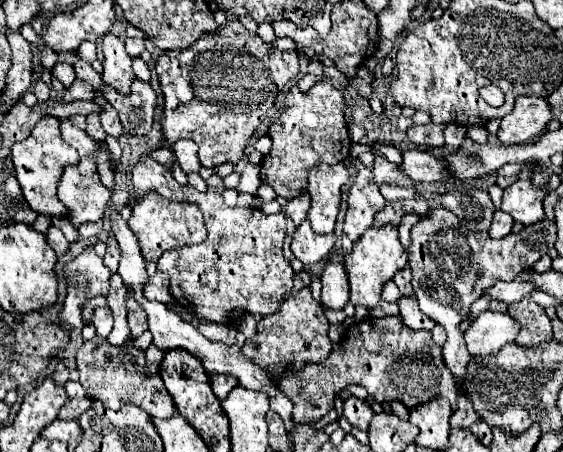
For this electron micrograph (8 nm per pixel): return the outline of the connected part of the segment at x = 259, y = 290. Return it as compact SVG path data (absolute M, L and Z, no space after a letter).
M152 158L138 160L138 164L132 170L132 184L136 190L136 200L140 200L140 196L144 196L144 192L154 190L154 192L162 194L164 198L168 198L170 202L196 204L200 208L200 212L204 214L204 220L208 226L206 240L196 246L168 250L158 260L158 272L166 272L170 276L170 282L172 282L170 294L174 296L174 300L180 306L188 308L188 312L192 312L192 316L198 316L198 318L204 318L204 320L216 322L216 324L238 324L244 314L270 316L272 312L280 310L280 304L284 302L286 294L290 292L292 278L294 278L294 270L292 270L290 262L282 256L282 242L286 238L286 216L282 212L274 214L274 216L266 216L258 208L254 208L254 210L252 208L230 208L222 200L224 184L222 184L222 178L218 178L216 174L212 178L208 178L208 190L204 194L200 194L192 186L180 186L174 180L174 176Z

